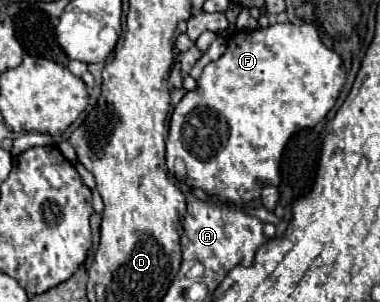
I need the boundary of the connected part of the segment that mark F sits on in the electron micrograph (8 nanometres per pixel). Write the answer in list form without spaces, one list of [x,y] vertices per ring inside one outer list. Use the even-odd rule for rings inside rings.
[[[286,22],[286,24],[268,26],[264,30],[240,30],[240,32],[236,32],[236,36],[228,38],[228,48],[224,52],[224,56],[218,58],[216,62],[210,62],[202,70],[202,76],[198,80],[196,90],[186,92],[186,96],[174,108],[174,114],[172,114],[172,120],[170,120],[168,144],[166,144],[168,158],[174,158],[174,156],[182,156],[184,158],[184,162],[186,162],[186,184],[188,186],[202,188],[202,190],[206,190],[208,194],[212,194],[212,196],[216,196],[220,200],[230,200],[230,202],[236,202],[236,204],[250,202],[250,200],[254,200],[254,198],[260,196],[260,190],[264,186],[278,186],[280,184],[280,158],[282,158],[282,150],[284,150],[286,142],[290,140],[290,136],[296,130],[300,130],[300,128],[312,128],[320,120],[326,118],[326,114],[334,108],[344,82],[346,82],[346,70],[344,70],[342,58],[334,50],[330,50],[330,48],[326,48],[322,44],[320,34],[318,34],[318,30],[312,24],[296,26],[296,24]]]

